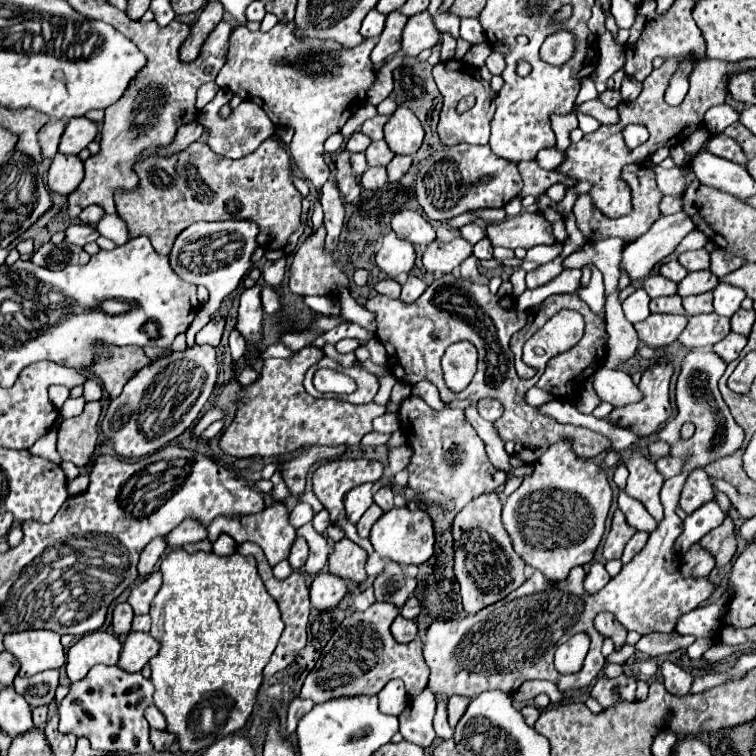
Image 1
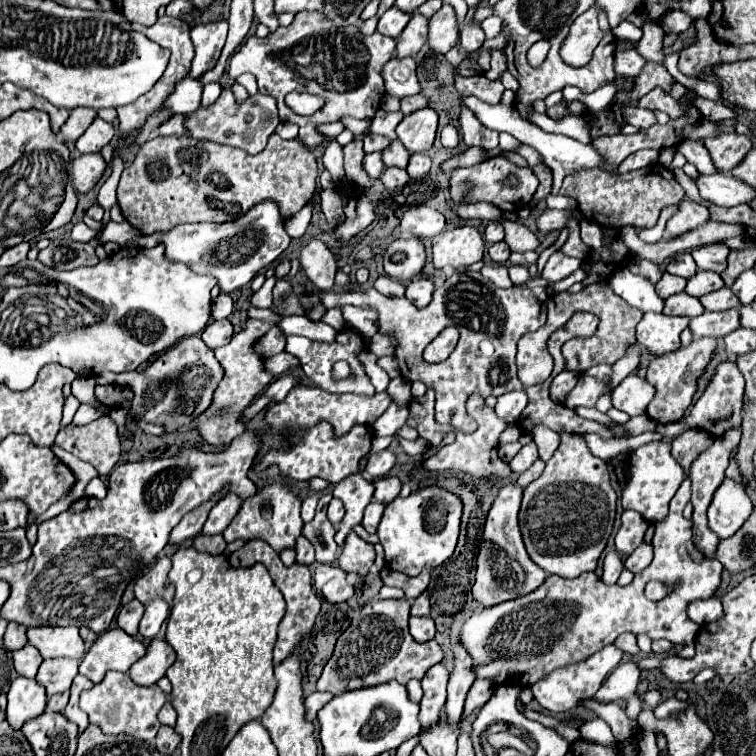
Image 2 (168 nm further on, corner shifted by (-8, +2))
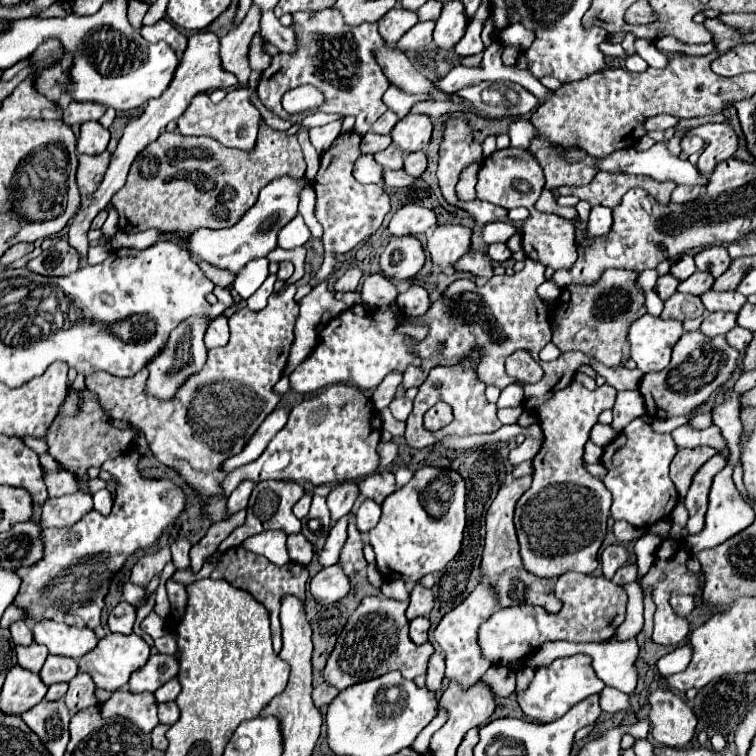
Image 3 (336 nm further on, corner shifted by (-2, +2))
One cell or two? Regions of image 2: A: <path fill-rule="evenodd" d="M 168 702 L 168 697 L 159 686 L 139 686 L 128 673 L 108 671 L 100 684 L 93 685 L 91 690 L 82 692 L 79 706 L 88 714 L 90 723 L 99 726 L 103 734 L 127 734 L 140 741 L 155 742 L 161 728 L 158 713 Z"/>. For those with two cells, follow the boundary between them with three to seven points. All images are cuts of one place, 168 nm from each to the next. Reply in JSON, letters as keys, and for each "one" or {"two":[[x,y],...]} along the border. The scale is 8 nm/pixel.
{"A":"one"}

